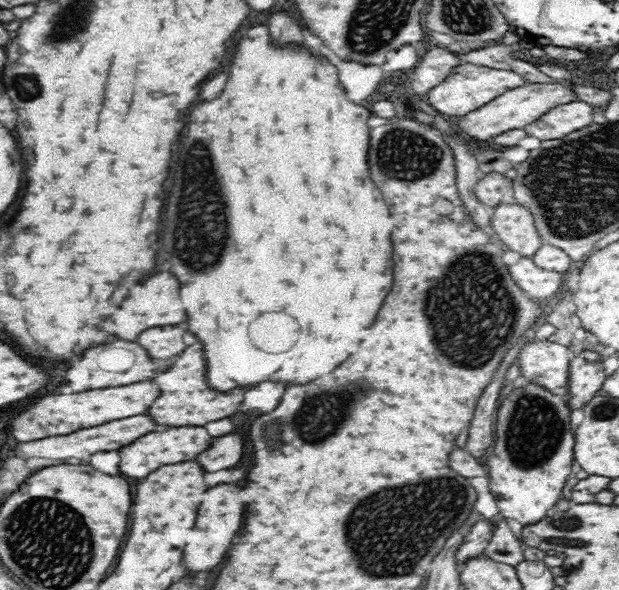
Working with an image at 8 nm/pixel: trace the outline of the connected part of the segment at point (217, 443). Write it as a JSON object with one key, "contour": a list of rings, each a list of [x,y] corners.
{"contour":[[[239,431],[212,436],[208,450],[196,456],[208,472],[230,468],[244,458],[244,436]]]}

